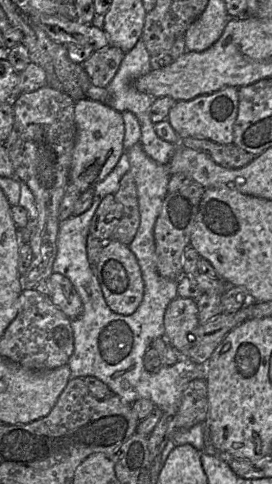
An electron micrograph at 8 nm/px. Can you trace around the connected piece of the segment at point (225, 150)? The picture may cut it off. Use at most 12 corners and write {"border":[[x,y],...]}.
{"border":[[186,137],[180,144],[229,169],[255,156],[232,144]]}

